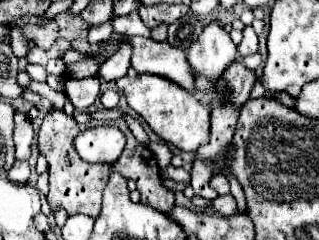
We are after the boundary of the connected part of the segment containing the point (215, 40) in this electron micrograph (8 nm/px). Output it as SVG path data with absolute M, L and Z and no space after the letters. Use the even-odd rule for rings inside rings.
M213 20L191 44L187 58L197 76L199 94L205 96L205 92L221 78L225 68L237 58L237 50L229 34L223 30L221 22Z

